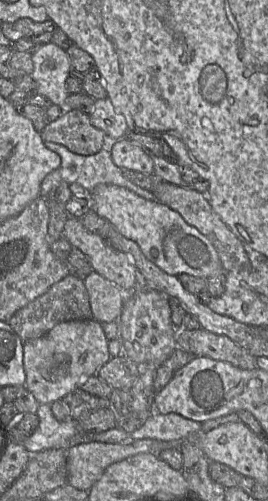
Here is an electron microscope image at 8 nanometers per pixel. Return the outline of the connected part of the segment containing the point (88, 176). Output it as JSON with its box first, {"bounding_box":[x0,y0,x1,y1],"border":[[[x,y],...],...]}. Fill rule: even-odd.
{"bounding_box":[40,141,155,200],"border":[[[45,141],[45,146],[51,151],[57,153],[61,158],[61,165],[58,169],[49,173],[41,184],[40,197],[48,199],[48,195],[51,191],[55,190],[60,182],[66,182],[68,184],[77,183],[84,189],[84,194],[88,196],[90,192],[100,184],[109,184],[124,187],[134,192],[135,194],[150,200],[154,200],[155,197],[152,192],[135,185],[129,181],[124,175],[121,168],[119,168],[112,160],[111,157],[111,143],[105,143],[102,149],[94,155],[80,155],[71,152],[65,146],[58,143]]]}

